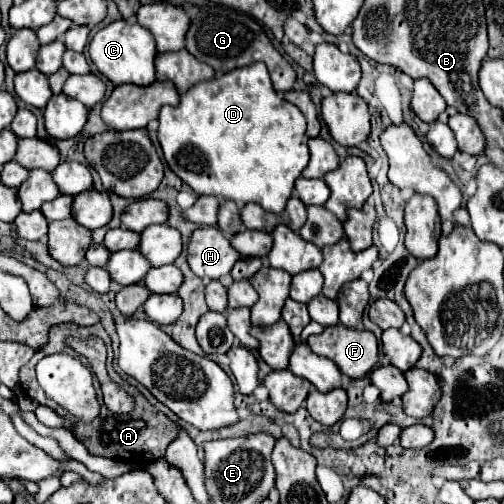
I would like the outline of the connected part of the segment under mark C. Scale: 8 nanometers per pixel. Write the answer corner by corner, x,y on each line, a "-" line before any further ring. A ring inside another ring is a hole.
118,20
118,22
104,26
102,30
94,34
88,46
88,52
98,72
104,74
114,86
120,86
120,84
148,86
156,80
154,78
154,56
156,56
154,38
150,38
150,32
146,32
136,22

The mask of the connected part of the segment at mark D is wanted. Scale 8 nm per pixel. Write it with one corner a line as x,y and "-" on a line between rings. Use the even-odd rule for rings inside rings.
254,62
250,66
244,66
244,68
236,68
236,70
230,70
226,74
218,74
214,76
212,80
206,80
206,82
198,82
194,84
186,94
180,96
180,104
178,106
162,106
160,108
160,116
158,116
158,142
162,146
162,152
164,152
164,160
168,162
170,170
182,178
182,182
186,182
196,194
208,194
208,196
216,196
216,198
222,198
222,200
234,200
234,202
256,202
260,204
266,212
274,212
274,214
280,214
286,206
286,200
290,198
290,192
294,188
294,180
300,176
300,172
306,168
308,164
308,146
306,146
306,120
302,116
302,112
286,102
284,98
280,98
276,94
276,90
272,88
272,82
270,82
270,76
268,76
268,68
264,62

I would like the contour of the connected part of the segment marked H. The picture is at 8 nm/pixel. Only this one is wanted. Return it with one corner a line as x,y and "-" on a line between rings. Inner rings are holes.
214,226
194,230
188,242
188,264
202,280
220,280
230,274
238,258
240,254
232,248
230,240

